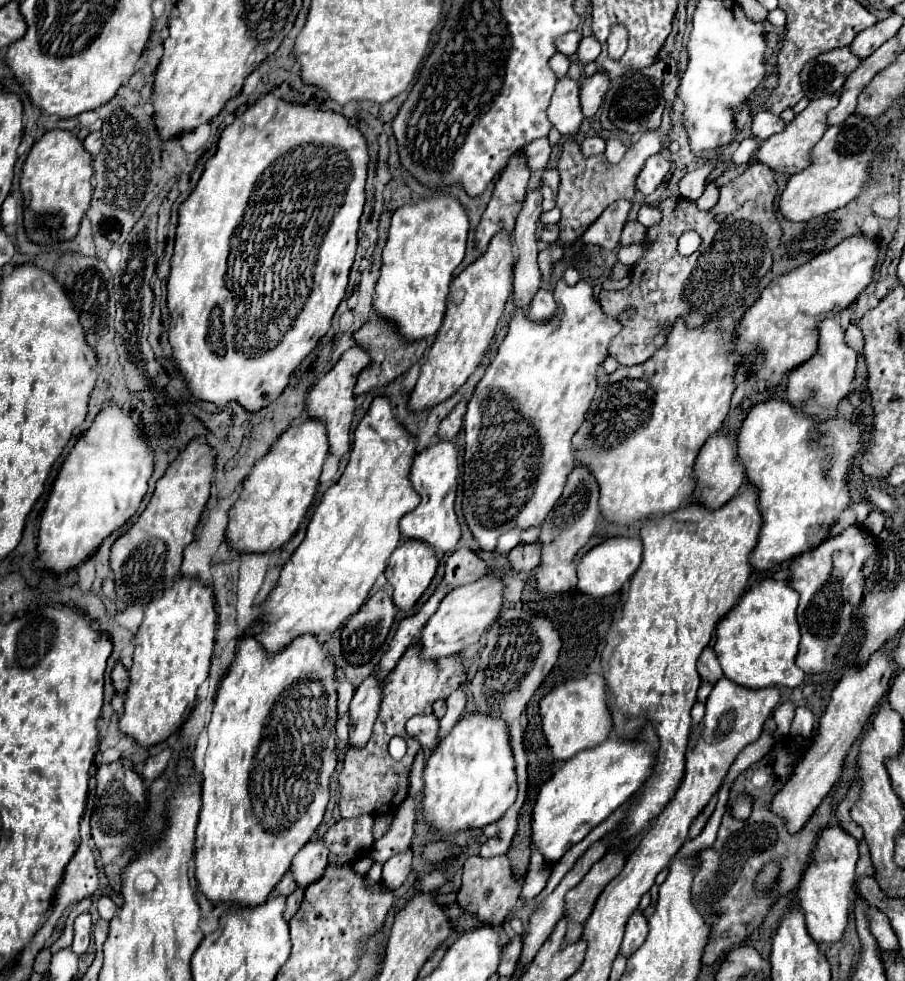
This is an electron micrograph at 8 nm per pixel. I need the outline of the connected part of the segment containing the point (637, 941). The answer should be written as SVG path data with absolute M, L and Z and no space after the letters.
M637 909L637 913L631 915L631 919L629 919L627 927L625 927L621 955L631 957L645 943L645 937L647 937L647 919L643 917L643 911Z

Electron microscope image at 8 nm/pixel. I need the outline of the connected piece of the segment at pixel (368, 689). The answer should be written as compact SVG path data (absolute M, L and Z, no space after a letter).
M375 673L369 675L363 685L355 691L349 707L349 747L363 747L371 737L371 727L379 713L379 701L383 693L383 683L377 681Z

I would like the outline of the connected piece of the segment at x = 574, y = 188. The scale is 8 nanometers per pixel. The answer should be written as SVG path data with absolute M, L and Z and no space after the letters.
M663 129L647 131L643 137L629 147L625 157L617 165L609 165L609 161L603 155L583 157L579 143L575 139L567 139L563 143L563 155L559 159L559 173L561 173L561 185L559 185L559 197L557 205L561 205L561 221L559 221L559 239L549 245L549 249L539 251L539 269L543 273L543 281L549 281L553 275L553 265L563 259L563 243L571 243L579 239L587 227L615 201L619 199L633 199L635 195L635 179L643 169L643 163L661 151L663 143Z

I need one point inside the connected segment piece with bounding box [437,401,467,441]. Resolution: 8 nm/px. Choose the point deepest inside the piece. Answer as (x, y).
(451, 425)

